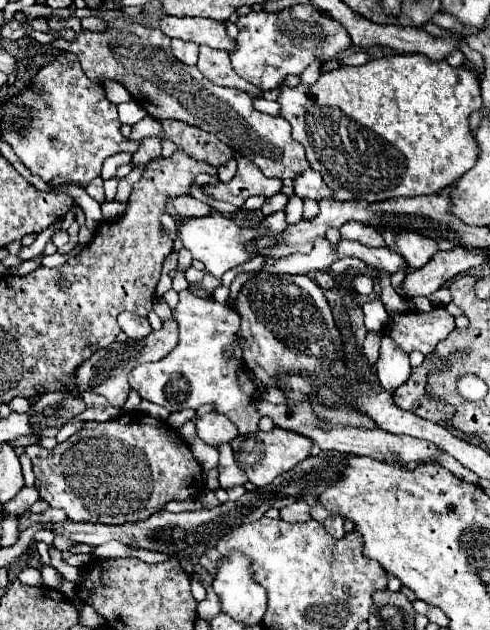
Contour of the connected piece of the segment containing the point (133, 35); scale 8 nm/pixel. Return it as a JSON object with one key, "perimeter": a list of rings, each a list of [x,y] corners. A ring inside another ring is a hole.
{"perimeter":[[[117,16],[103,32],[77,32],[77,38],[67,44],[67,50],[79,58],[83,72],[93,82],[117,80],[137,102],[143,102],[139,106],[143,106],[155,120],[173,118],[217,134],[217,138],[229,148],[255,162],[265,176],[293,180],[299,172],[311,168],[303,146],[297,140],[291,140],[291,124],[287,124],[287,120],[255,110],[253,98],[243,90],[217,86],[205,80],[197,66],[187,66],[175,60],[169,40],[171,38],[157,28],[147,28],[129,18]]]}

